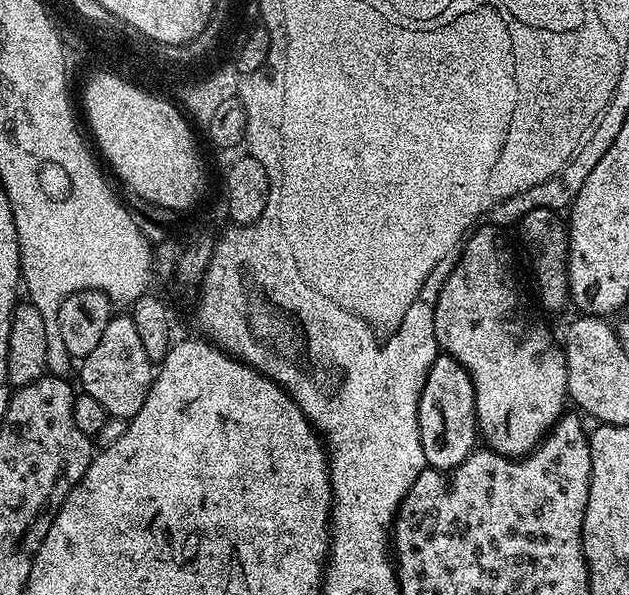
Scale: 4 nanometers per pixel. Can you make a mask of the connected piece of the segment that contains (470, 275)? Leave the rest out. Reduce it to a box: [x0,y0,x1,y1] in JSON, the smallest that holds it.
[434,223,568,459]

